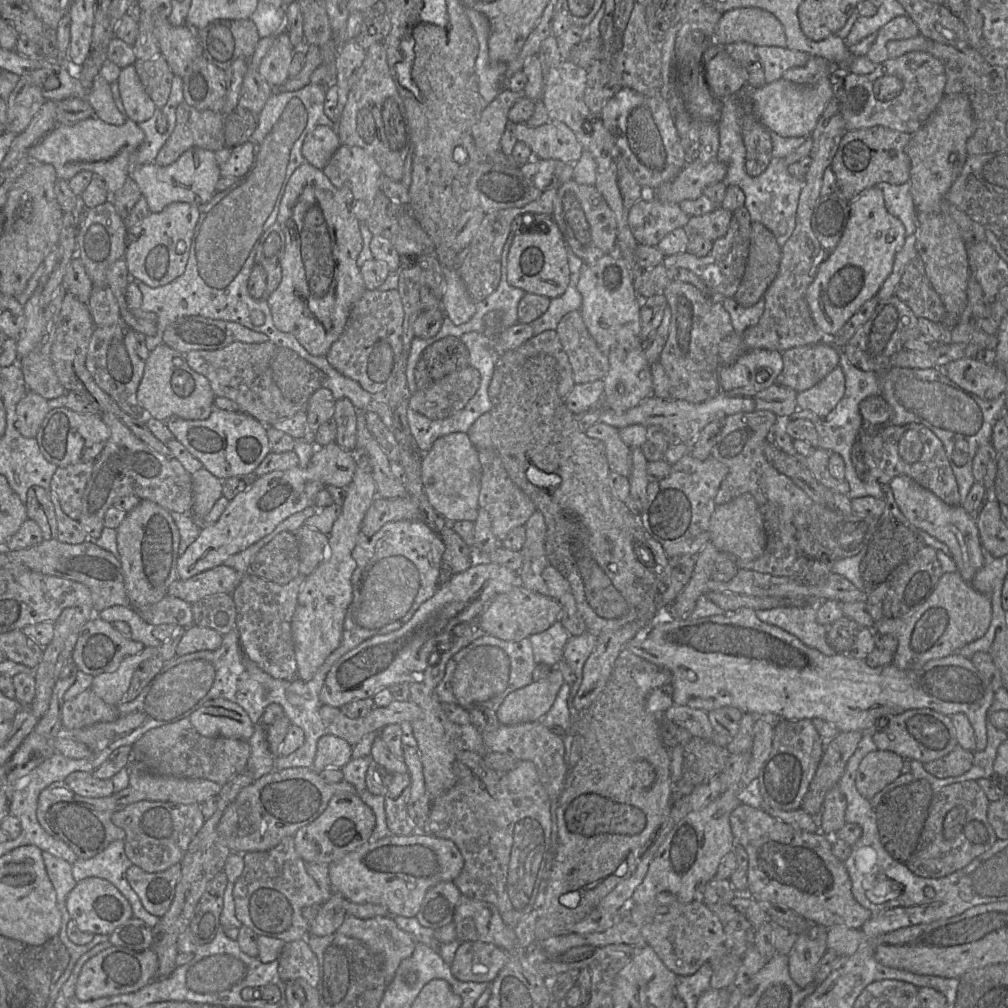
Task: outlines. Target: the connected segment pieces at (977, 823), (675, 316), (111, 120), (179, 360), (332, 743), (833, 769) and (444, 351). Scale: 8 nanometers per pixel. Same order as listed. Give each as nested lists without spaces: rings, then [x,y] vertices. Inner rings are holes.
[[[976,780],[953,783],[935,791],[917,848],[906,866],[917,876],[941,878],[964,868],[989,850],[998,839],[988,820],[989,804]]]
[[[672,280],[662,293],[671,308],[671,321],[658,360],[668,377],[669,396],[691,403],[705,402],[721,390],[719,348],[723,340],[734,332],[730,315],[722,303],[709,300],[690,283]]]
[[[100,75],[95,78],[88,90],[87,99],[94,109],[95,117],[108,124],[120,126],[128,119],[115,105],[111,84]]]
[[[160,343],[149,352],[136,395],[146,416],[160,421],[167,421],[172,417],[205,420],[214,408],[213,401],[216,397],[207,378],[195,372],[187,364],[185,354],[170,348],[165,343]]]
[[[327,734],[317,743],[317,751],[312,769],[316,773],[328,768],[342,769],[352,760],[352,747],[342,738]]]
[[[859,731],[839,732],[836,737],[826,741],[823,756],[802,800],[801,809],[814,817],[820,815],[827,792],[838,785],[862,736],[863,732]]]
[[[447,336],[427,347],[414,369],[417,390],[430,387],[443,377],[470,365],[470,352],[459,337]]]

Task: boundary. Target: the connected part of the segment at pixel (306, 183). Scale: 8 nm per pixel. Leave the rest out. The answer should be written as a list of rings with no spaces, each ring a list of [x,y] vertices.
[[[305,162],[292,173],[279,207],[276,222],[285,236],[282,277],[278,287],[267,297],[267,303],[275,327],[294,335],[313,356],[326,356],[331,345],[344,331],[352,307],[366,290],[356,264],[363,240],[360,221],[351,212],[352,202],[353,193],[349,188],[335,187],[322,170]]]

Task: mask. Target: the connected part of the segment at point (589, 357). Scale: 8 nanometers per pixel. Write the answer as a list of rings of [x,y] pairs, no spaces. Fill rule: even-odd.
[[[581,311],[566,314],[556,330],[572,365],[575,384],[603,380],[609,360],[591,336]]]

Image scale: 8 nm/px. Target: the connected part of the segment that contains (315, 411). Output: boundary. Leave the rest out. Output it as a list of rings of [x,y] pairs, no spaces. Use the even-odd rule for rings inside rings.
[[[320,388],[310,397],[306,405],[307,423],[302,439],[314,444],[319,426],[333,417],[336,400],[327,388]]]

